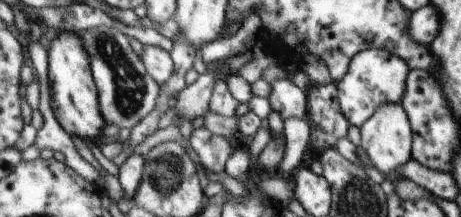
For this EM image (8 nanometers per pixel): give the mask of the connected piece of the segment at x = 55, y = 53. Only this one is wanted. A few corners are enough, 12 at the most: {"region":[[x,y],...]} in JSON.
{"region":[[82,35],[50,48],[54,110],[93,144],[108,126]]}

